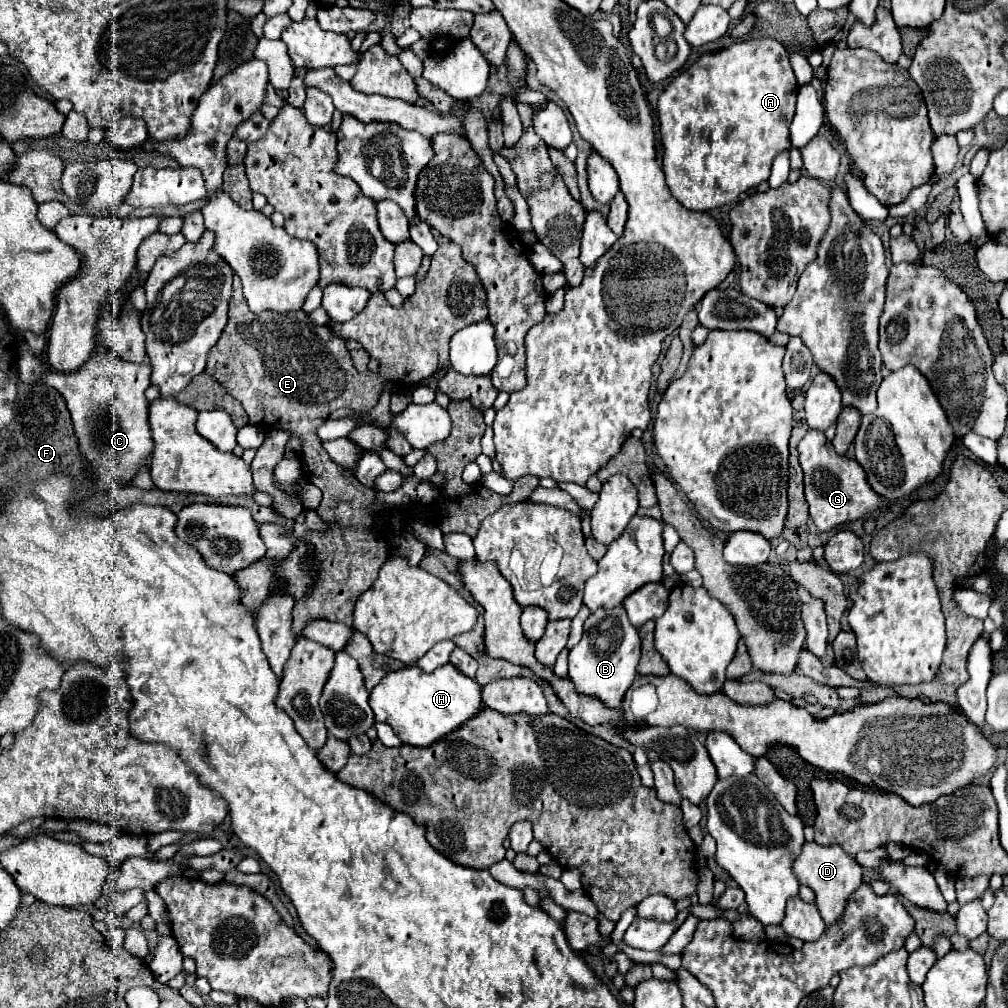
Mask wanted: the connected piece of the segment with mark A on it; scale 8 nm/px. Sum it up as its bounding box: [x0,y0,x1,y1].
[658,38,798,212]

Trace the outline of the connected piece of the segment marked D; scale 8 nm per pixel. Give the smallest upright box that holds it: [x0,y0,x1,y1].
[792,842,862,924]

